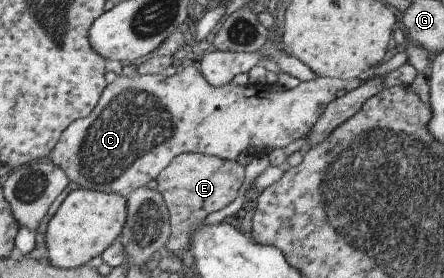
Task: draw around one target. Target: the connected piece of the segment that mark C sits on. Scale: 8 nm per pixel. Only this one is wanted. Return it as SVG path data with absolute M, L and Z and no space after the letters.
M187 62L183 65L183 70L171 76L159 74L144 74L135 75L133 77L126 77L119 75L110 84L106 84L101 91L95 106L91 109L89 116L82 119L74 120L57 139L53 145L46 160L57 165L68 180L77 184L78 187L89 189L92 191L101 191L104 193L117 193L124 199L129 193L132 193L138 188L145 187L148 182L154 178L173 160L174 156L181 153L199 153L202 155L209 155L219 159L228 161L235 161L240 152L261 153L265 148L283 148L290 142L295 142L297 138L301 138L310 131L310 128L316 123L317 117L325 110L326 106L335 100L335 94L339 90L353 90L363 83L360 78L349 77L348 79L332 79L331 77L315 77L305 82L299 82L298 85L292 89L284 89L279 85L254 84L238 86L232 82L220 87L212 87L207 84L207 81L201 76L197 66L194 63Z

